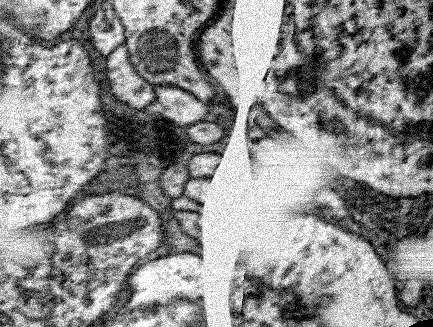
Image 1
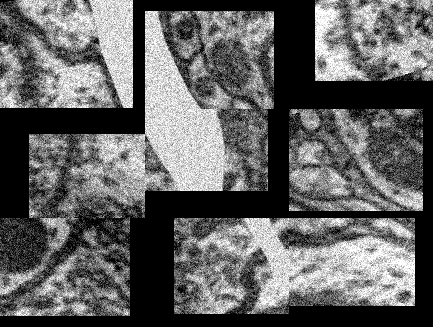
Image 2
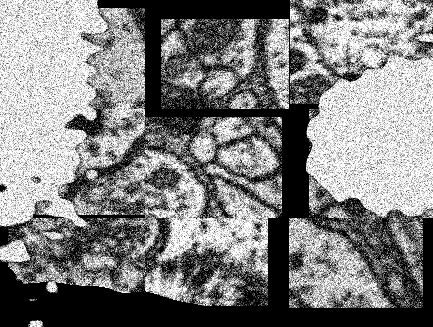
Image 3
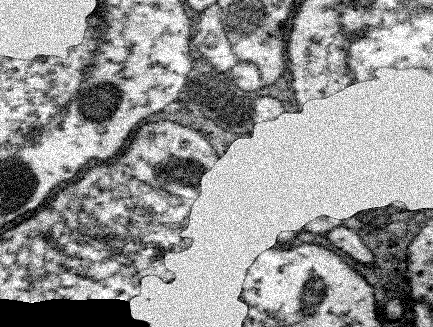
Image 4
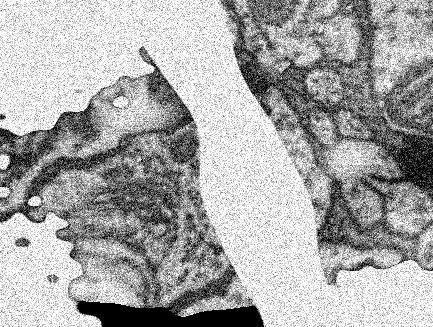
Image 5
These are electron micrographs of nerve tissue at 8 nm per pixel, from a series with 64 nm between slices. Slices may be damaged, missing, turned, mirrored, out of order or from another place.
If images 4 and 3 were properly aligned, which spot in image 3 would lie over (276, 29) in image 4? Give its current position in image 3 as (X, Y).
(253, 36)

